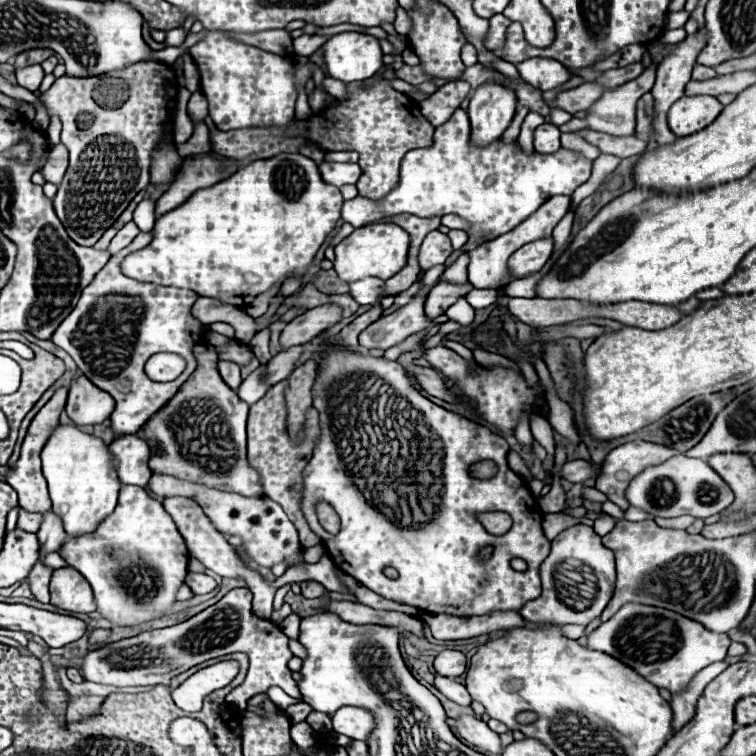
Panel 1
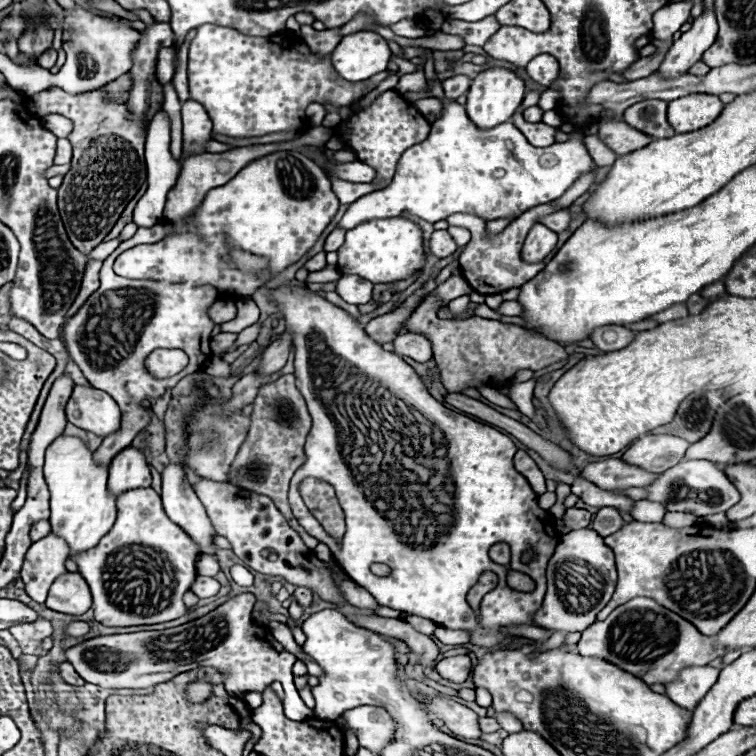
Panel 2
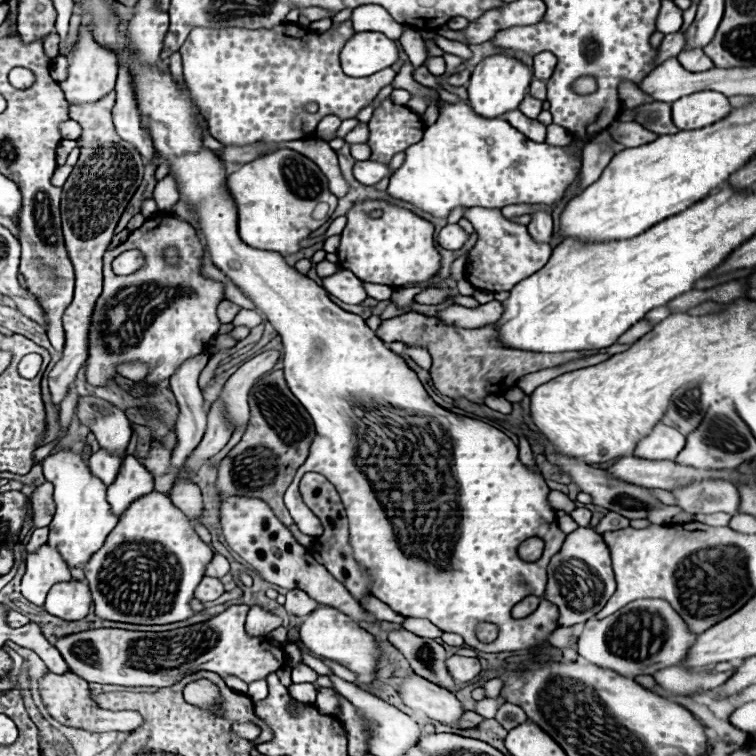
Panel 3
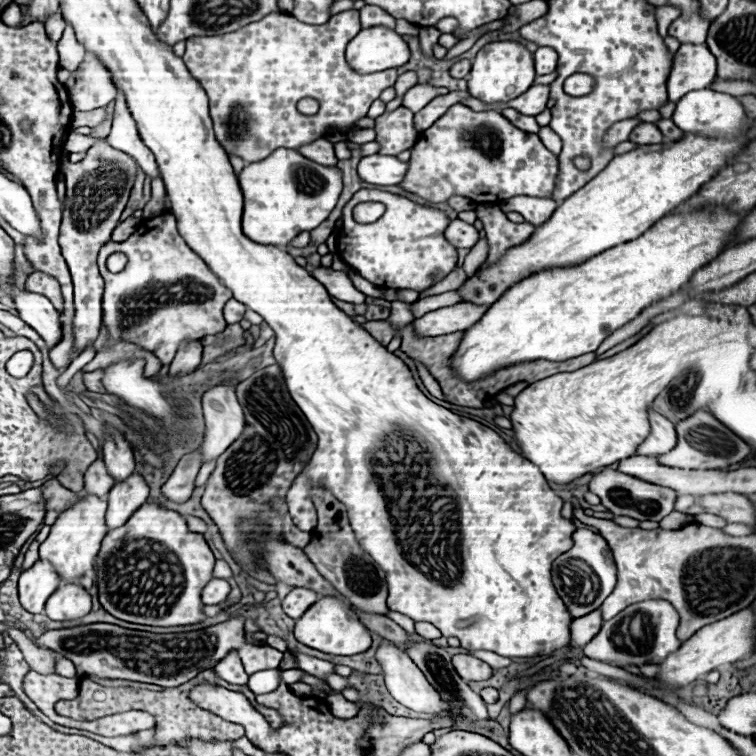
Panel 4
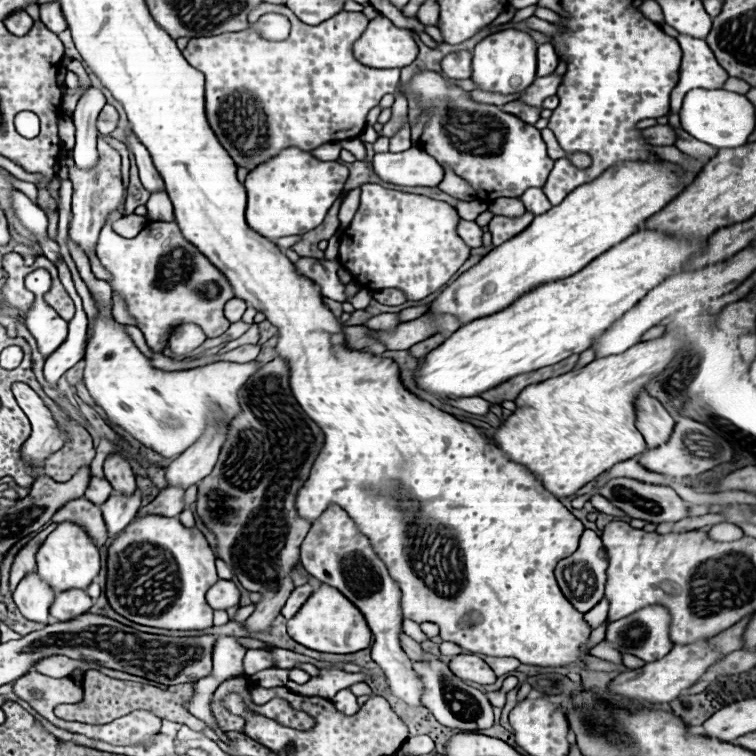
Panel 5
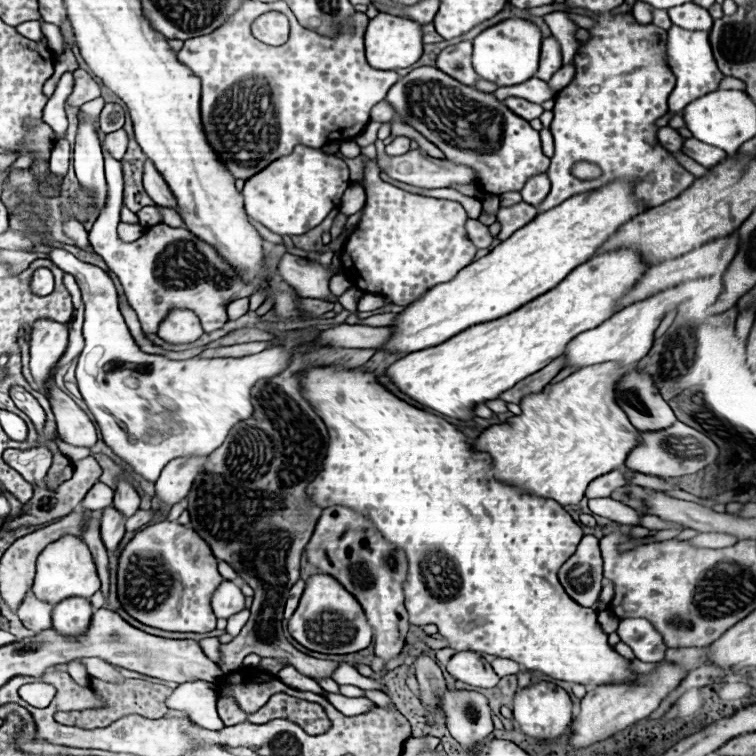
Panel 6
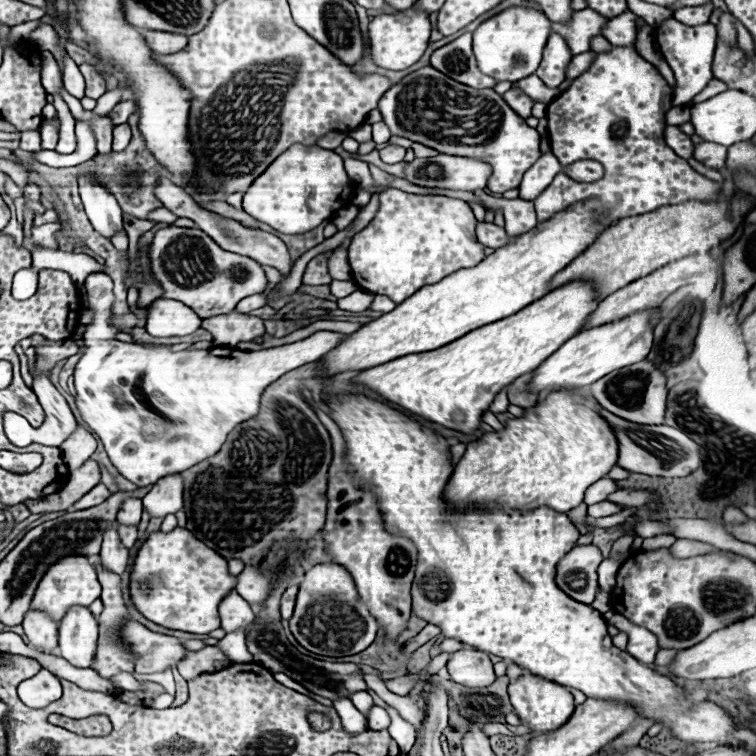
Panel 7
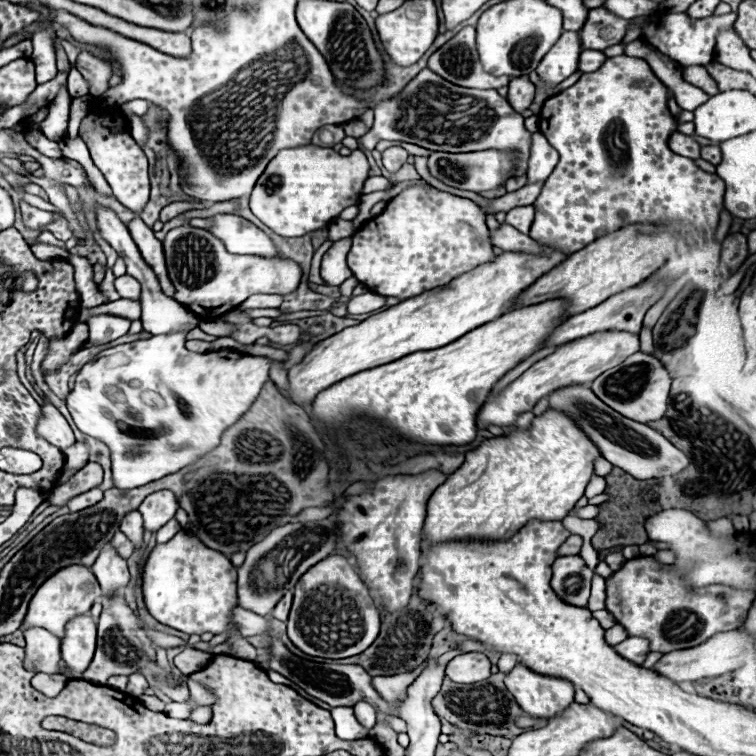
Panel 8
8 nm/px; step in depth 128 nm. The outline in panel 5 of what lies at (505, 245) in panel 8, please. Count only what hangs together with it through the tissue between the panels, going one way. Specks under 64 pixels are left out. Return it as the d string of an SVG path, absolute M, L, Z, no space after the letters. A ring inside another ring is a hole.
M460 220L458 224L458 234L460 238L470 246L470 248L478 248L482 246L482 228L472 222L472 220Z

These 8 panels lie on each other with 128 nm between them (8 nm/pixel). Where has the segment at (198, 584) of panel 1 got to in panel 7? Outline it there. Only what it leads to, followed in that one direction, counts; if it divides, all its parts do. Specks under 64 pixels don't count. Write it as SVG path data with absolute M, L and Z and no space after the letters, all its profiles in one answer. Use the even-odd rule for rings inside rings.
M234 590L228 594L228 600L222 600L218 610L222 618L222 628L226 632L236 632L240 628L248 630L256 618L250 604L242 596L238 596Z

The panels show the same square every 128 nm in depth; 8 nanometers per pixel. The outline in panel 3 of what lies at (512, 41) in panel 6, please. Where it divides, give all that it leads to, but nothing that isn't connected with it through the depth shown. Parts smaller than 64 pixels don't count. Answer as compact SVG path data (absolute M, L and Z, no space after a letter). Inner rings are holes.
M506 54L488 56L474 68L474 72L470 76L470 82L468 82L470 106L474 108L476 114L480 114L484 118L498 118L506 112L518 108L518 104L528 94L530 82L532 82L532 72L522 60L506 56Z

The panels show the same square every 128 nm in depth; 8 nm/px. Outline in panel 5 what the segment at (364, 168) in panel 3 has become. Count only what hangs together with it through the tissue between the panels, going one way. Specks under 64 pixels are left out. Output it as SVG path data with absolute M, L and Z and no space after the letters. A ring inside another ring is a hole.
M410 148L408 152L382 152L374 156L372 172L384 182L398 186L428 186L442 182L444 170L424 150Z

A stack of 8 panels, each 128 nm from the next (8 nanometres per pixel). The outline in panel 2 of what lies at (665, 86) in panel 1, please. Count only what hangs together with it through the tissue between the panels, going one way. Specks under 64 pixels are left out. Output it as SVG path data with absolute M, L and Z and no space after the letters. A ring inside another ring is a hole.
M708 8L694 20L692 28L688 32L684 32L672 44L672 48L666 54L666 60L658 72L668 78L688 72L688 68L702 58L706 48L712 46L712 42L716 40L716 34L718 34L716 12L714 12L714 8Z

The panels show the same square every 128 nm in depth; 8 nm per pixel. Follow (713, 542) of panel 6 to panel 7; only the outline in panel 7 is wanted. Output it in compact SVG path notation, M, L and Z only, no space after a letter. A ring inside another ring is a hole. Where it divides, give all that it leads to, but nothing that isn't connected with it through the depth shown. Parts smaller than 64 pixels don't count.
M678 538L670 546L670 552L676 558L690 558L690 556L696 556L696 554L706 554L710 550L714 550L714 546L704 544L704 542L696 542L696 540L684 540L684 538Z

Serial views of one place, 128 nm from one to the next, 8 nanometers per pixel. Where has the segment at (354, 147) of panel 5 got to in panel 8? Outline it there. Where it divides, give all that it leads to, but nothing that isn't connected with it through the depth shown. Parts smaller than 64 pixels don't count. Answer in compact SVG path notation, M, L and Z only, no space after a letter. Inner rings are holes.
M414 184L392 198L382 214L364 222L352 236L348 266L370 292L412 298L426 290L440 288L494 258L486 212L478 204L436 188Z

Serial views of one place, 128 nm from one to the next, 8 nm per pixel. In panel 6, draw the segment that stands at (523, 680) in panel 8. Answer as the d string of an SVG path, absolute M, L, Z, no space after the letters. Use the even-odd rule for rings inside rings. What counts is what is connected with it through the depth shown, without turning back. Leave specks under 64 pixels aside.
M552 682L530 684L514 694L514 720L518 722L518 728L528 736L534 736L538 740L558 738L572 722L572 700L564 688Z

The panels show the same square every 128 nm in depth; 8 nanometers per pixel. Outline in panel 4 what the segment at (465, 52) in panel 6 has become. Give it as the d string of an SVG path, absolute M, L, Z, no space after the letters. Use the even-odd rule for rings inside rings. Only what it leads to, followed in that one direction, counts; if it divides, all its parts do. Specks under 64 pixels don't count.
M460 60L460 62L456 62L456 64L450 68L450 76L452 76L452 78L466 78L468 72L470 72L470 66L472 66L470 60Z

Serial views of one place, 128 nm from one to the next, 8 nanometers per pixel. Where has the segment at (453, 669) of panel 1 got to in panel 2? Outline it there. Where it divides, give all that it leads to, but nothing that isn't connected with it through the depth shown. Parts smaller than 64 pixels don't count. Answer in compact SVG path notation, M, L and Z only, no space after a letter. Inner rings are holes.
M450 656L450 658L442 658L436 664L436 670L440 672L440 676L452 680L452 682L464 682L470 676L472 670L472 660L468 656Z

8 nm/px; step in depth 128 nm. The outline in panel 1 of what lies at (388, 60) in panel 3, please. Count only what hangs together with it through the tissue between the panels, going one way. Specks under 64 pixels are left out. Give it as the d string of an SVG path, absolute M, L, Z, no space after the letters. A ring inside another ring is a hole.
M342 32L332 36L322 48L330 78L346 84L368 80L384 66L380 42L368 34Z

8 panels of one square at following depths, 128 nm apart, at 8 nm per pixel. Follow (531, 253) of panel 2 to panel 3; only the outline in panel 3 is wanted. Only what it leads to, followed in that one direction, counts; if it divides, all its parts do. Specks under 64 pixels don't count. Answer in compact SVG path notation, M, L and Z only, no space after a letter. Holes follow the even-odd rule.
M546 210L530 212L532 220L528 224L528 232L536 242L550 242L552 236L552 214Z

